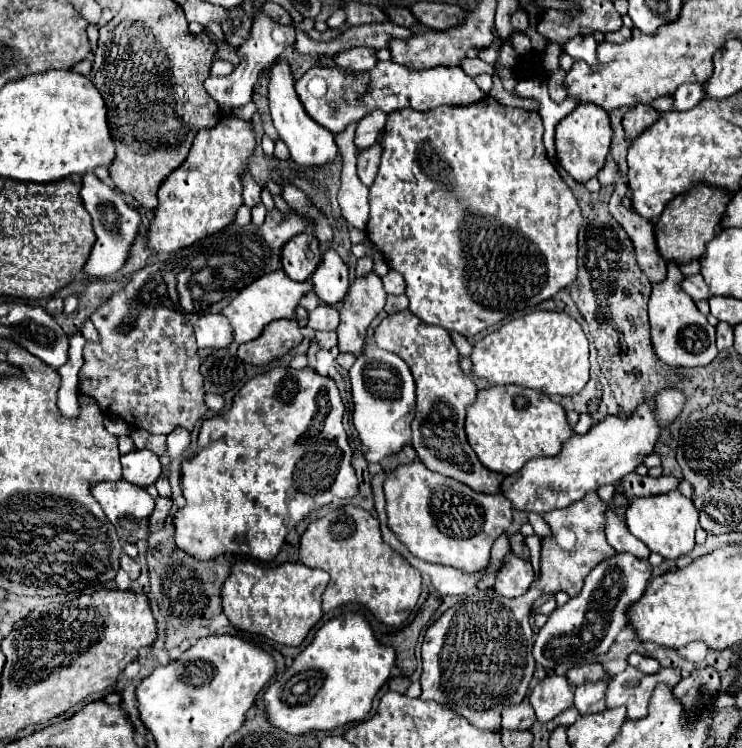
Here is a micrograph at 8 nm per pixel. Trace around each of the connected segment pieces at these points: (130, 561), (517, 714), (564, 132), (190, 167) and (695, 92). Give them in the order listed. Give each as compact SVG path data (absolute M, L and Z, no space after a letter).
M124 554L120 558L120 566L122 566L122 570L126 570L126 574L130 576L130 580L136 580L140 576L140 566L138 566L138 562L134 558L130 558L130 556Z
M526 702L518 706L506 706L506 710L502 710L502 730L530 730L534 720L536 714Z
M578 104L566 118L562 118L556 124L556 158L560 166L576 180L576 182L586 182L598 174L598 170L604 166L604 158L610 152L610 138L612 138L612 128L610 128L610 118L608 112L602 110L600 106L594 104Z
M222 116L212 130L200 130L188 152L188 158L178 166L158 190L158 206L146 232L146 248L154 254L178 252L196 240L216 234L222 226L234 220L242 204L240 172L256 146L254 128L236 116Z
M700 82L682 84L674 92L674 108L676 110L690 110L690 108L694 108L704 98L706 98L706 90L704 90L704 86Z

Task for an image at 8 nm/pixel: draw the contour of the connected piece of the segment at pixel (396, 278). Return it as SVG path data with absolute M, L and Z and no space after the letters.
M388 270L388 274L382 278L382 282L384 282L384 290L386 290L388 294L404 294L406 284L404 284L402 274L398 274L398 272L394 272L394 270Z

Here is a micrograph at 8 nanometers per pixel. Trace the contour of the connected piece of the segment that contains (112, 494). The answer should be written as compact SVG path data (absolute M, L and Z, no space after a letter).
M126 480L100 482L92 486L92 496L100 502L120 540L130 544L148 540L148 518L154 510L154 498L144 488L134 486Z

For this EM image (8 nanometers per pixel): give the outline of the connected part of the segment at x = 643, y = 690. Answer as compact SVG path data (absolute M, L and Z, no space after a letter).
M626 666L624 672L616 674L610 682L608 708L626 706L628 720L642 720L648 716L652 692L658 684L676 686L682 680L678 668L662 668L656 674L642 674L640 670Z

